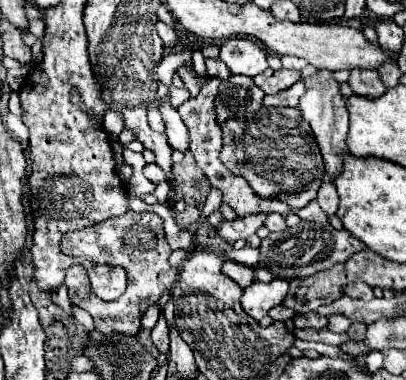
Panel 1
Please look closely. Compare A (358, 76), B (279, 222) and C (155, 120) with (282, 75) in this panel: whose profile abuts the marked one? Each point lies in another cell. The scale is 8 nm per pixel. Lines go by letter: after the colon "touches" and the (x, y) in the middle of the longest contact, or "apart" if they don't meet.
A: apart
B: apart
C: apart

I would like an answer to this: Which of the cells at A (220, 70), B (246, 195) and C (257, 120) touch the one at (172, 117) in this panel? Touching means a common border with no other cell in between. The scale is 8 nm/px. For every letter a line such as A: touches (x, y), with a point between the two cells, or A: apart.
A: apart
B: touches (185, 127)
C: apart

